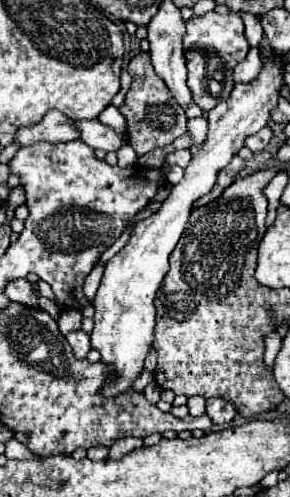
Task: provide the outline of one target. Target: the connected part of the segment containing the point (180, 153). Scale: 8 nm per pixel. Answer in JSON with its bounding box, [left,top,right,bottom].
[166,150,192,168]

